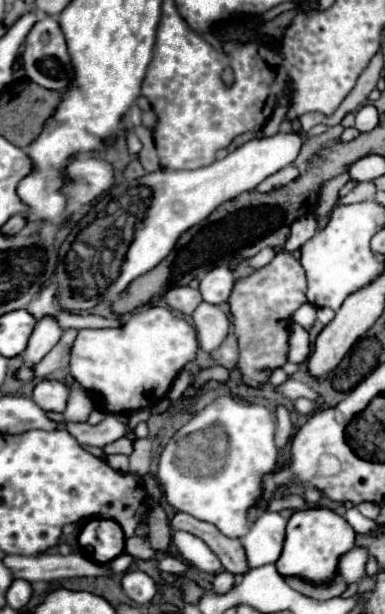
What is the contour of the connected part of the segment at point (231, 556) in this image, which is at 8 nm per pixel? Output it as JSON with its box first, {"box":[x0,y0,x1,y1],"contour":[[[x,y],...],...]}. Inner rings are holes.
{"box":[170,512,248,574],"contour":[[[180,512],[180,514],[176,514],[176,518],[170,520],[170,528],[174,528],[174,530],[186,530],[186,532],[192,532],[198,538],[202,538],[212,548],[212,552],[220,558],[222,566],[228,572],[240,574],[240,572],[248,570],[246,552],[244,552],[242,544],[238,540],[226,538],[214,524],[200,522],[196,518]]]}

